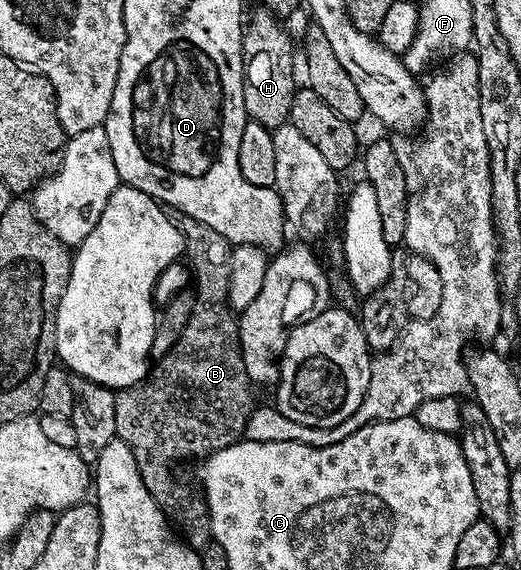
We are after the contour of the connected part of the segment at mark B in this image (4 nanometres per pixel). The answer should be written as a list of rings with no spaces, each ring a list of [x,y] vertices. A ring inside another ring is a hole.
[[[177,214],[174,222],[184,238],[184,255],[192,266],[192,279],[196,282],[194,313],[190,313],[190,321],[186,321],[186,329],[182,329],[182,337],[178,337],[174,349],[170,349],[170,353],[166,353],[161,359],[155,360],[146,378],[140,383],[121,387],[116,391],[114,425],[116,438],[130,445],[130,453],[134,453],[140,476],[150,497],[154,497],[154,501],[180,538],[189,547],[202,549],[207,543],[213,542],[208,502],[203,494],[196,492],[195,495],[186,484],[179,483],[172,472],[172,466],[183,459],[192,459],[195,455],[210,456],[218,449],[226,449],[241,442],[245,438],[244,430],[258,400],[252,392],[254,384],[246,373],[242,357],[240,320],[237,312],[228,304],[233,244],[229,243],[226,237],[222,237],[218,229],[210,229],[210,225],[202,225],[202,221],[194,221],[194,217],[189,215]]]

